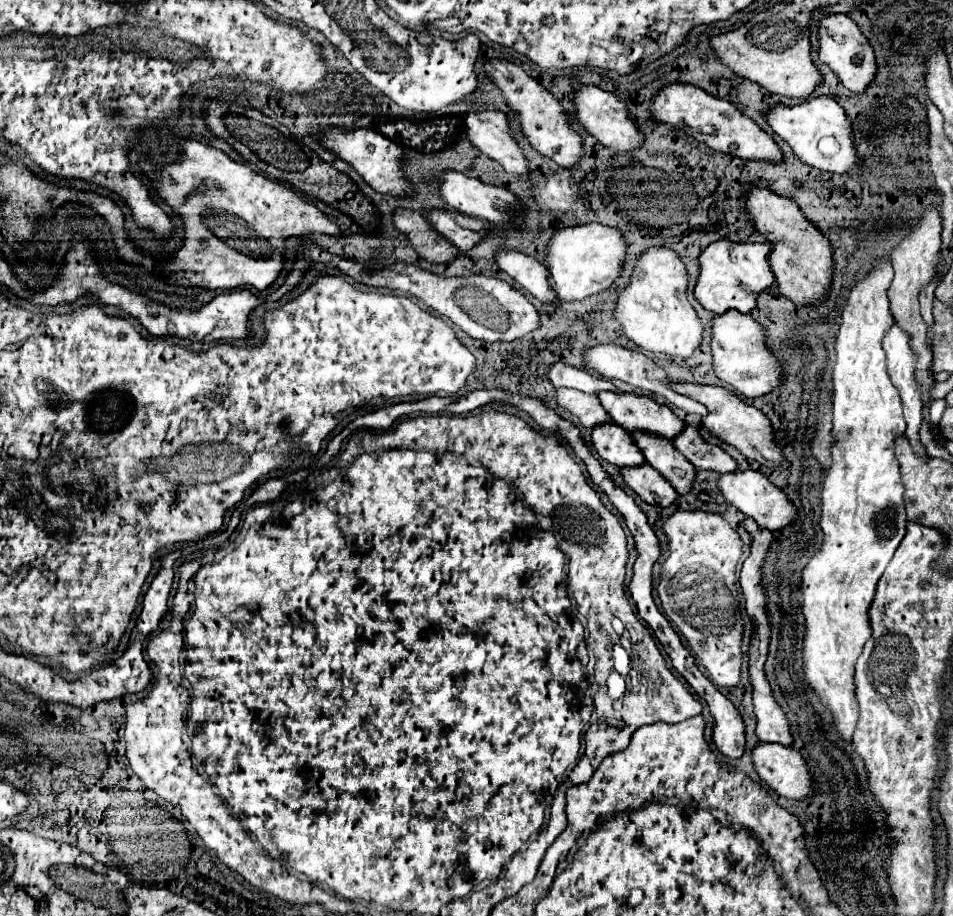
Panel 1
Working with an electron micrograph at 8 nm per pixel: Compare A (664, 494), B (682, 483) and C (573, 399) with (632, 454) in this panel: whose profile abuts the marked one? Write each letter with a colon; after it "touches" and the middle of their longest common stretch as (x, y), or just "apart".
A: touches (631, 466)
B: touches (637, 445)
C: touches (600, 424)

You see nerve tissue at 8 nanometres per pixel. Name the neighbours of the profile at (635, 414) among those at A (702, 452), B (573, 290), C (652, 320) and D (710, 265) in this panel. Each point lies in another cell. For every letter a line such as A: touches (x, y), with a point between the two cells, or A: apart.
A: touches (678, 432)
B: apart
C: apart
D: apart

